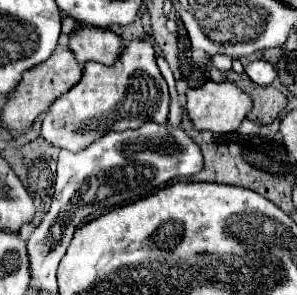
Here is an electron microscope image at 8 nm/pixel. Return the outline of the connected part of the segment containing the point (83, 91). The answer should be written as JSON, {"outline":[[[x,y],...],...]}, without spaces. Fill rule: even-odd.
{"outline":[[[130,40],[112,66],[84,64],[80,82],[48,108],[40,136],[56,148],[78,152],[104,136],[104,132],[138,128],[148,120],[164,124],[168,120],[168,104],[168,86],[156,66],[154,44],[150,40]]]}

